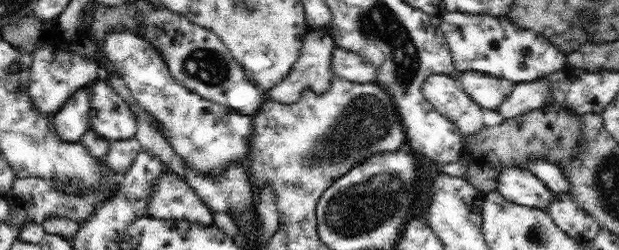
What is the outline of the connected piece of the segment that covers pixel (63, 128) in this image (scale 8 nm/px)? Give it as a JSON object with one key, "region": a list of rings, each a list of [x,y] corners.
{"region":[[[91,85],[81,87],[53,115],[53,130],[57,131],[59,140],[69,144],[81,143],[81,138],[89,130],[90,89]]]}

